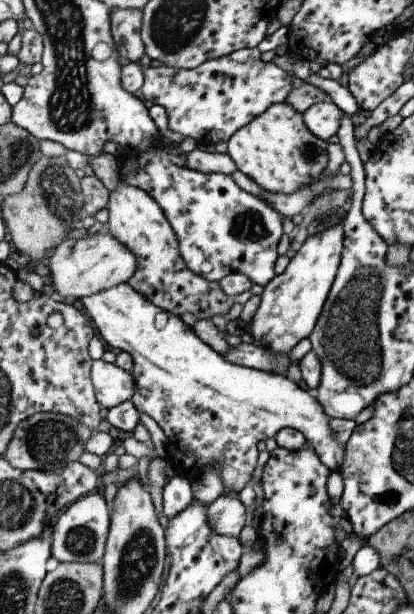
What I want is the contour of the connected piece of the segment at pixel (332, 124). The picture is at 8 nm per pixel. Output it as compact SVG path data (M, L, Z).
M331 100L315 103L302 112L307 130L324 141L329 141L331 136L337 134L341 116L343 112Z

